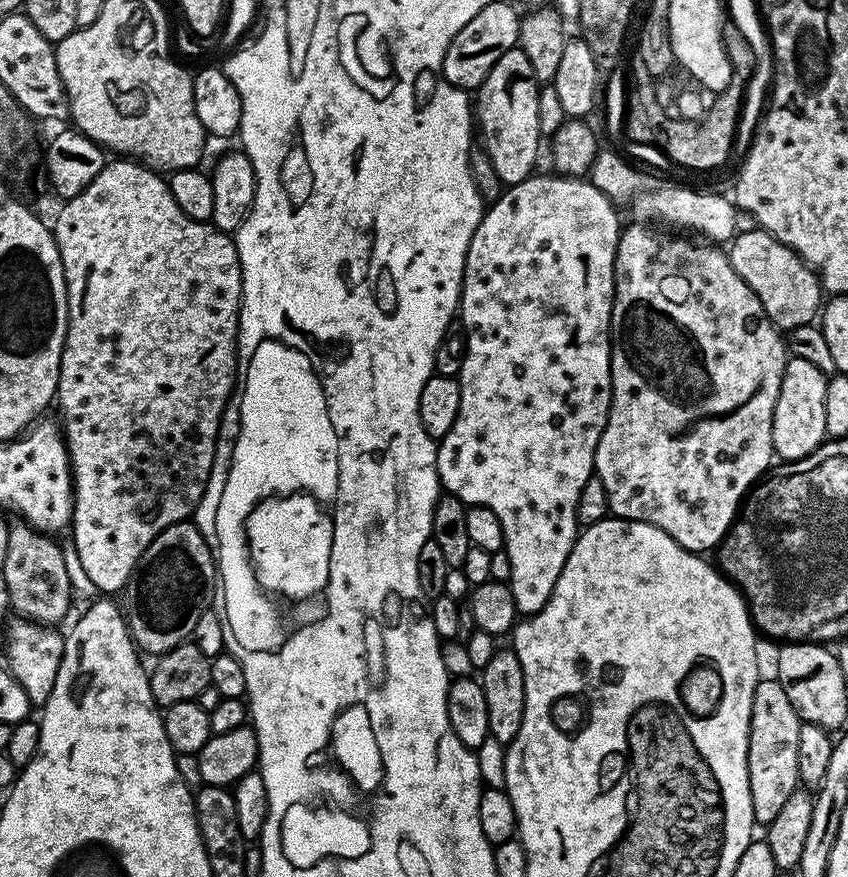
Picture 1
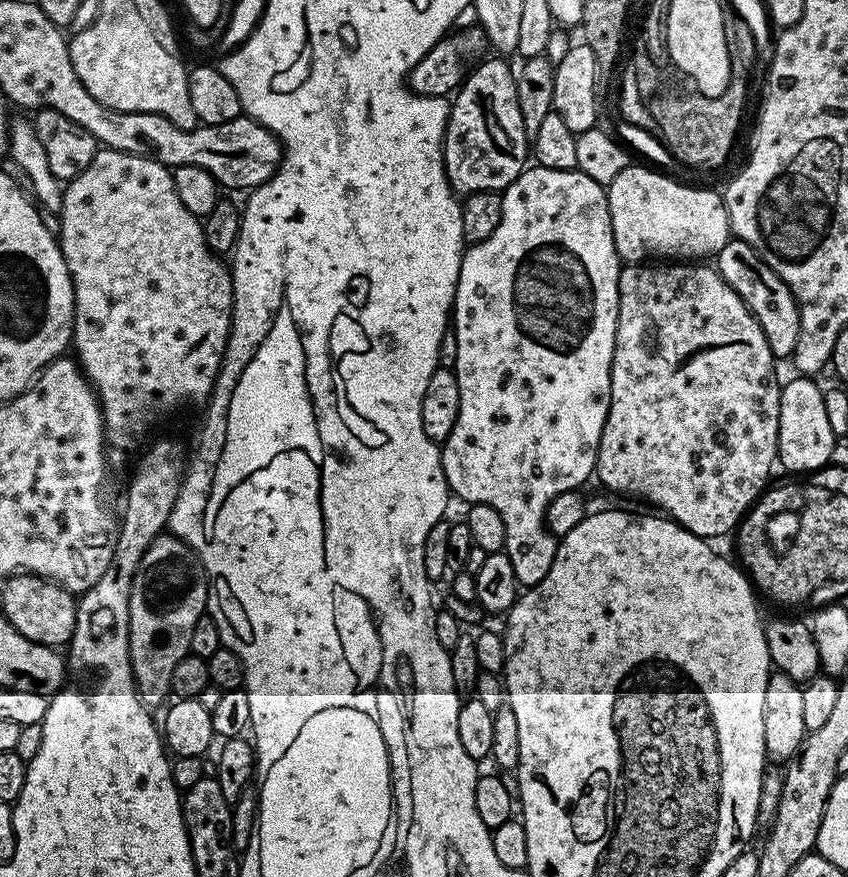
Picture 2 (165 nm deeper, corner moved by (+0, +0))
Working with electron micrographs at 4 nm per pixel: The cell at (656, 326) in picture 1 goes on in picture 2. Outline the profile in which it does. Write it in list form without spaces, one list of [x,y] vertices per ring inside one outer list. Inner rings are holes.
[[[632,262],[620,269],[620,305],[618,306],[618,322],[616,323],[616,345],[614,346],[614,354],[612,355],[612,381],[610,382],[610,410],[606,418],[606,426],[602,430],[602,438],[598,446],[598,454],[596,455],[596,471],[595,475],[600,476],[600,480],[612,492],[617,492],[620,496],[637,496],[640,500],[645,500],[648,504],[657,504],[659,511],[665,517],[676,521],[680,527],[685,528],[688,532],[701,538],[713,538],[712,536],[724,536],[733,531],[744,519],[745,512],[755,504],[761,492],[765,491],[766,485],[769,483],[768,475],[772,472],[772,464],[777,463],[778,449],[778,414],[780,413],[780,390],[781,385],[776,384],[776,376],[772,373],[772,364],[774,365],[774,357],[770,346],[766,342],[766,334],[762,334],[762,330],[758,326],[758,322],[752,316],[752,311],[742,302],[742,298],[738,298],[738,294],[732,287],[725,282],[716,271],[715,267],[706,265],[704,262],[660,262],[657,268],[651,268],[648,262]]]

